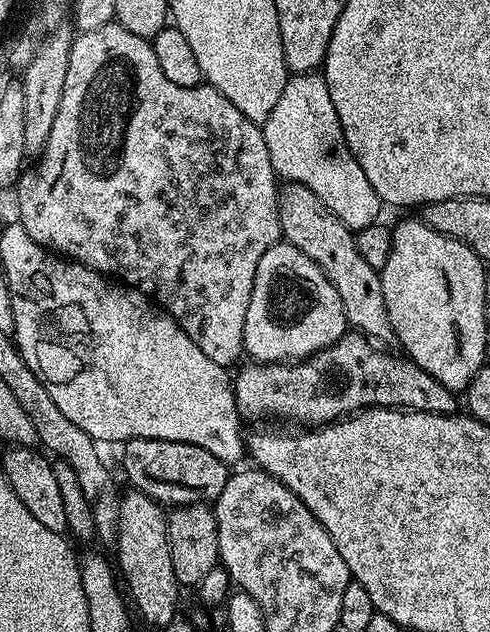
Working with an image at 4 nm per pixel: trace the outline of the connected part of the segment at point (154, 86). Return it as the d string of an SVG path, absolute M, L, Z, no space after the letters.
M112 23L97 27L97 31L79 33L72 40L69 71L65 71L65 91L61 91L61 105L57 107L57 117L53 119L49 139L36 161L39 162L35 169L28 168L20 174L17 186L17 221L25 227L33 243L50 249L56 255L96 269L98 273L138 289L150 297L183 328L185 335L189 335L197 347L201 347L201 351L205 351L205 355L209 355L209 359L213 359L213 363L231 367L239 356L244 356L245 311L249 311L257 263L261 263L261 255L265 255L269 247L281 240L280 186L275 185L277 174L269 159L269 147L265 147L263 130L256 122L241 115L241 111L237 111L237 107L233 107L233 103L229 103L229 99L225 99L225 95L221 95L212 85L200 83L193 87L177 87L177 83L169 83L157 64L157 55L153 55L150 40L133 35L133 31L125 31L125 27L118 23Z

